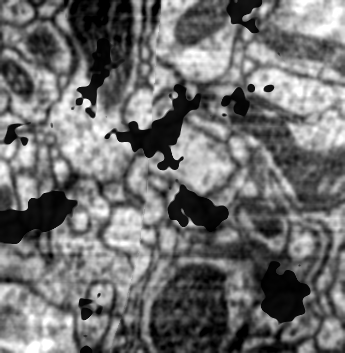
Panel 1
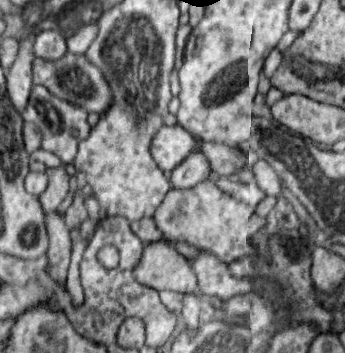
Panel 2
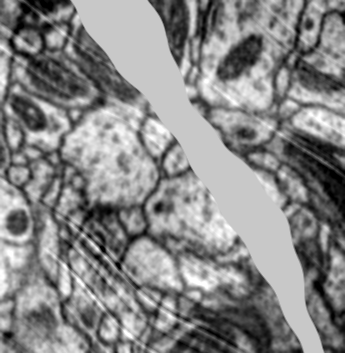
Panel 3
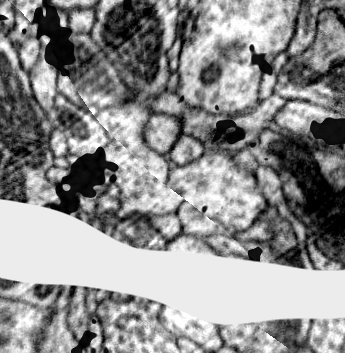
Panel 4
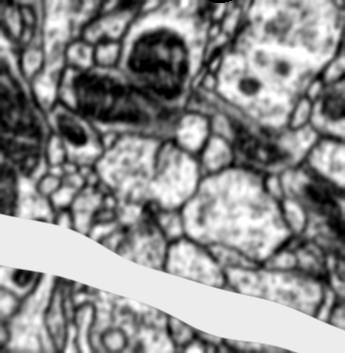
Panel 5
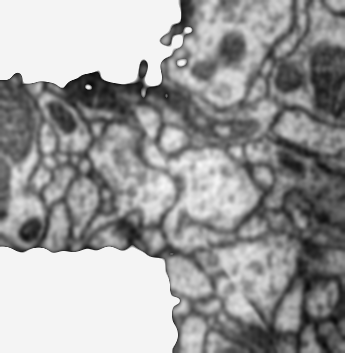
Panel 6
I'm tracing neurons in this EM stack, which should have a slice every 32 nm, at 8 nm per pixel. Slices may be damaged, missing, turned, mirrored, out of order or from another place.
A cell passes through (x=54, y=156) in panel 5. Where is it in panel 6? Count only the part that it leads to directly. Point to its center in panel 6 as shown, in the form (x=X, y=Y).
(x=48, y=143)

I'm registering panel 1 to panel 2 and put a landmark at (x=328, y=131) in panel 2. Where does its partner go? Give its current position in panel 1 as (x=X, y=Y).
(x=303, y=105)

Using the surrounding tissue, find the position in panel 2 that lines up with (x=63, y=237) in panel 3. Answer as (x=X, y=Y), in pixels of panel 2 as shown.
(x=73, y=250)

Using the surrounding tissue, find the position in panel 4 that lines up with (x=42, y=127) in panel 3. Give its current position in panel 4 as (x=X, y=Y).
(x=85, y=138)

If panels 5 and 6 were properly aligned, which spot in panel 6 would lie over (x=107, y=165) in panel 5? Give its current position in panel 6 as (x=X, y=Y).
(x=98, y=153)

